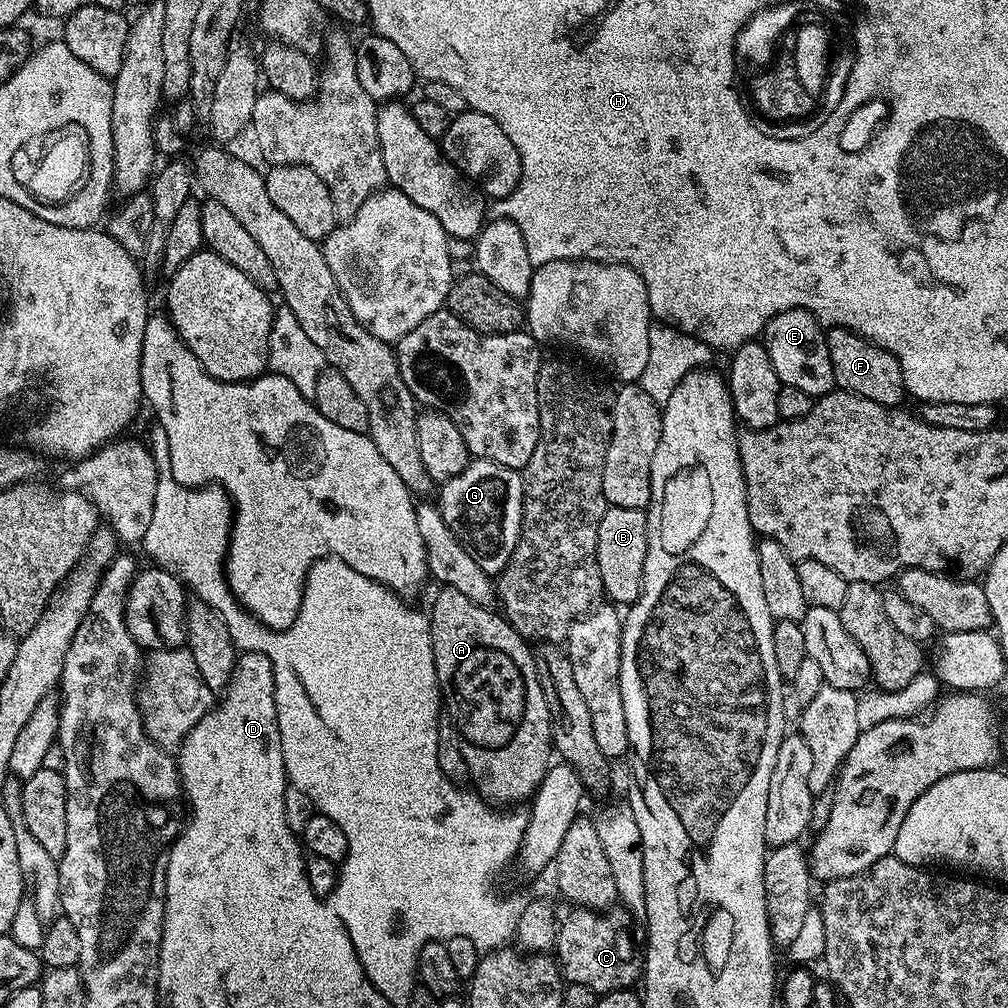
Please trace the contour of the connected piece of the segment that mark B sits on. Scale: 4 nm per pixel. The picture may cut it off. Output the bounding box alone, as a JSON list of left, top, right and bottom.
[596,506,647,606]

